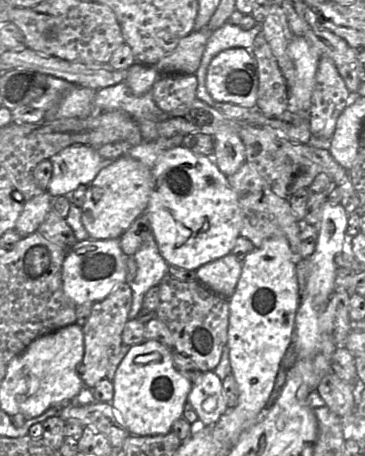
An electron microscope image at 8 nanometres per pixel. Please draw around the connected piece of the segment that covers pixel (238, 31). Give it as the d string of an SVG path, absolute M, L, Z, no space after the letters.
M227 21L211 34L196 71L198 79L196 98L216 108L216 102L206 88L207 69L211 60L226 49L244 48L250 50L260 33L262 33L262 24L256 23L250 30L243 30L239 25L234 25Z

